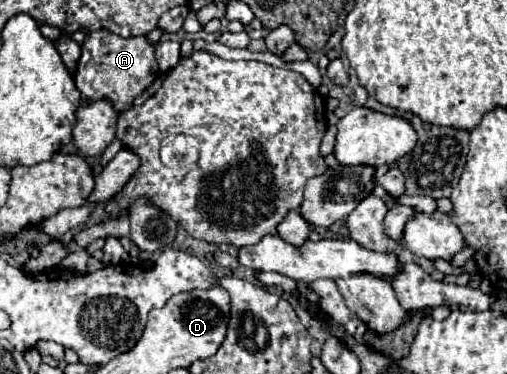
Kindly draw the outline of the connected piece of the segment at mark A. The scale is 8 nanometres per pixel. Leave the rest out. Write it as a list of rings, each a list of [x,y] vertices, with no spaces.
[[[107,29],[87,33],[81,45],[81,57],[75,69],[75,85],[81,91],[85,103],[95,103],[107,99],[117,113],[129,109],[159,75],[159,65],[155,59],[155,45],[147,37],[119,37]]]

